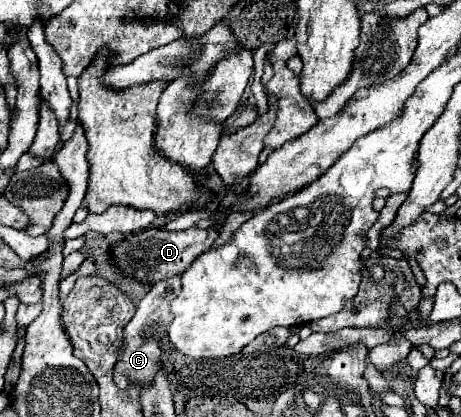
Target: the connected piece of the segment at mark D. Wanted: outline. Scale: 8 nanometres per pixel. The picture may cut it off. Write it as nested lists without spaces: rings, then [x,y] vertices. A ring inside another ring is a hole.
[[[210,227],[210,229],[186,229],[186,231],[166,231],[166,229],[146,229],[142,233],[134,233],[134,235],[126,235],[124,239],[116,241],[112,245],[112,257],[108,259],[108,263],[124,277],[134,279],[138,283],[156,283],[156,281],[164,281],[164,277],[174,277],[174,275],[182,275],[184,269],[188,269],[188,265],[204,251],[208,251],[214,243],[214,239],[218,237],[218,229]]]

